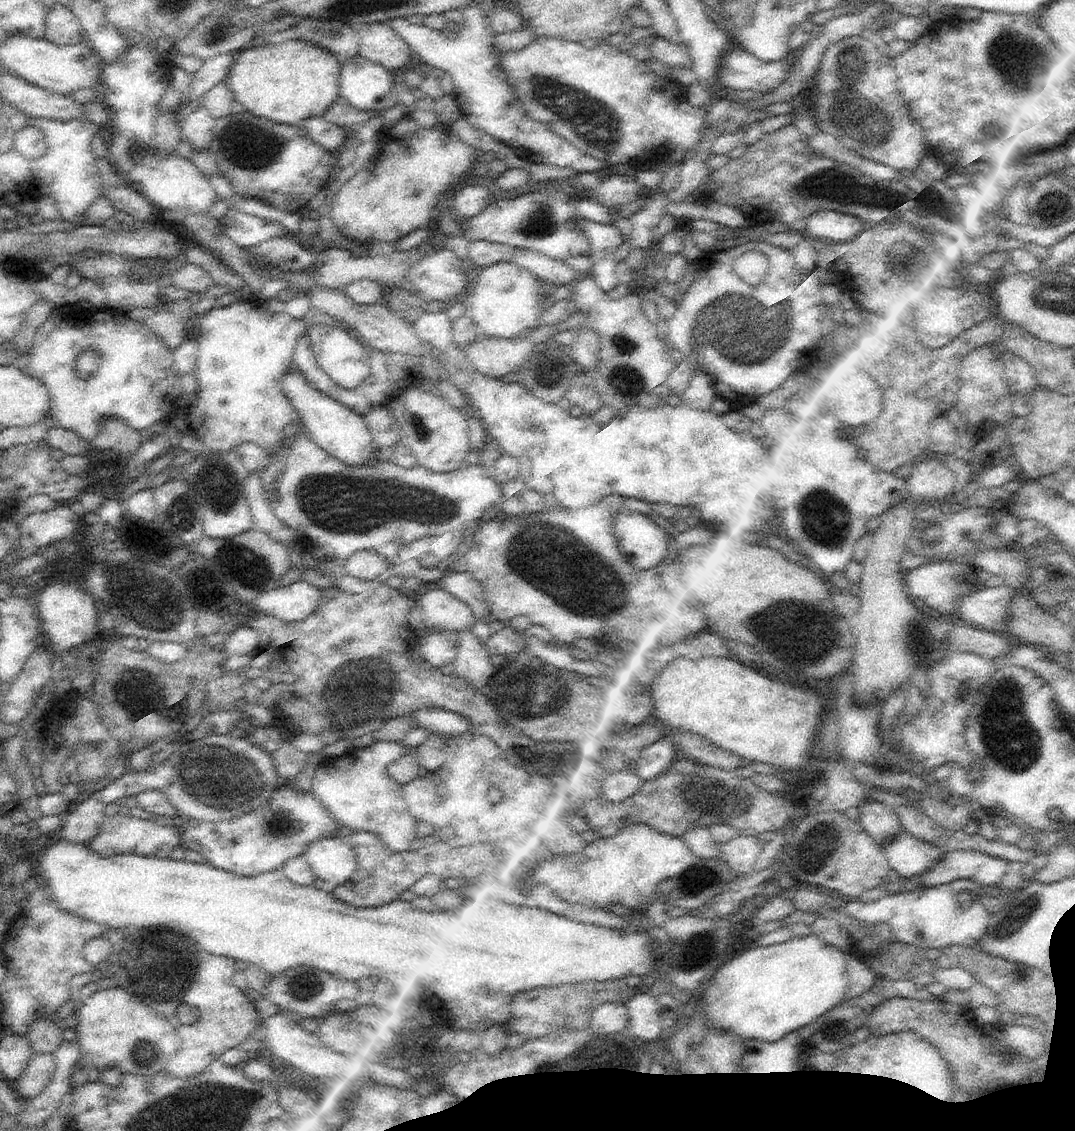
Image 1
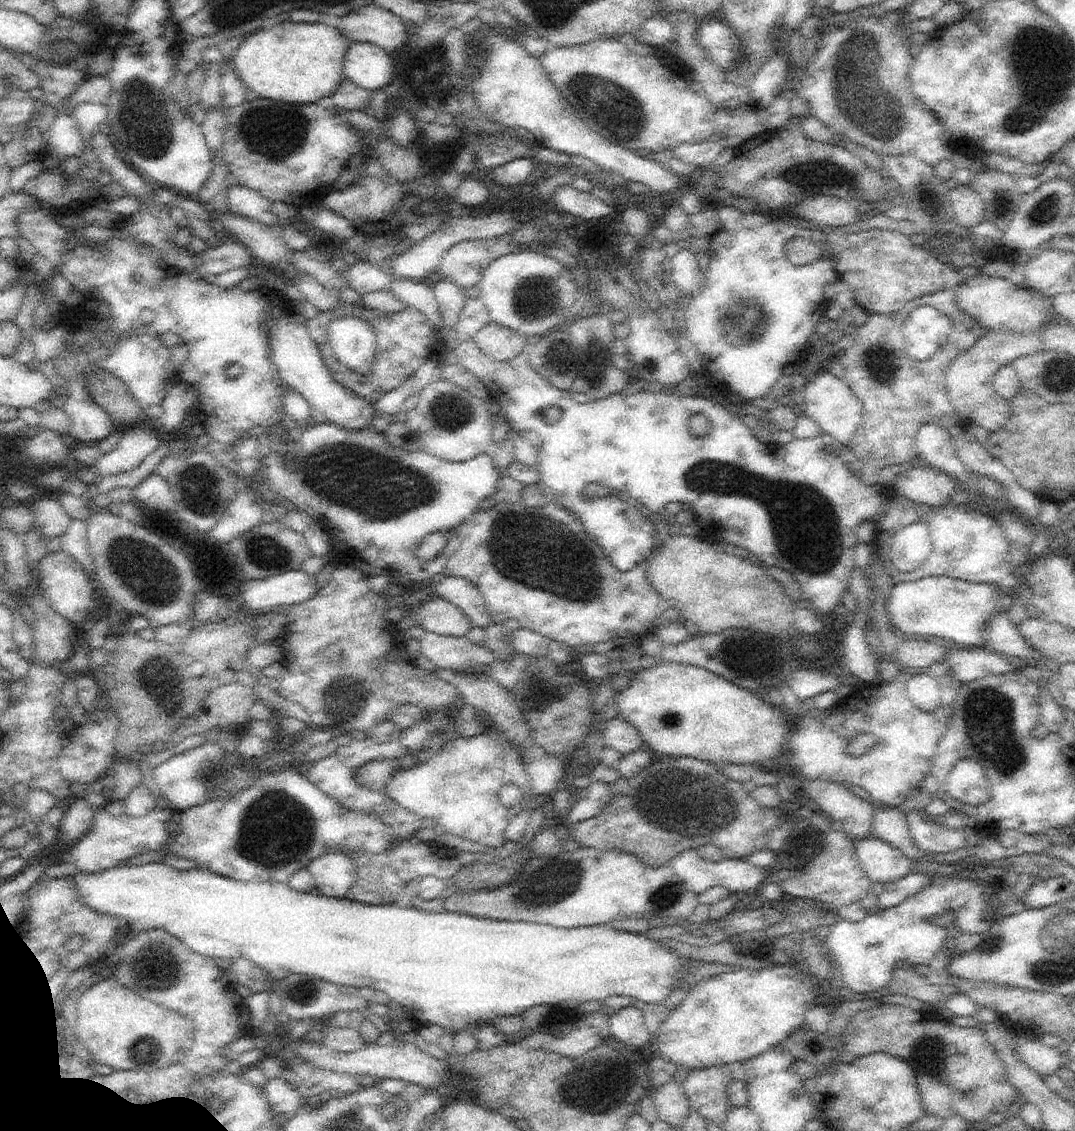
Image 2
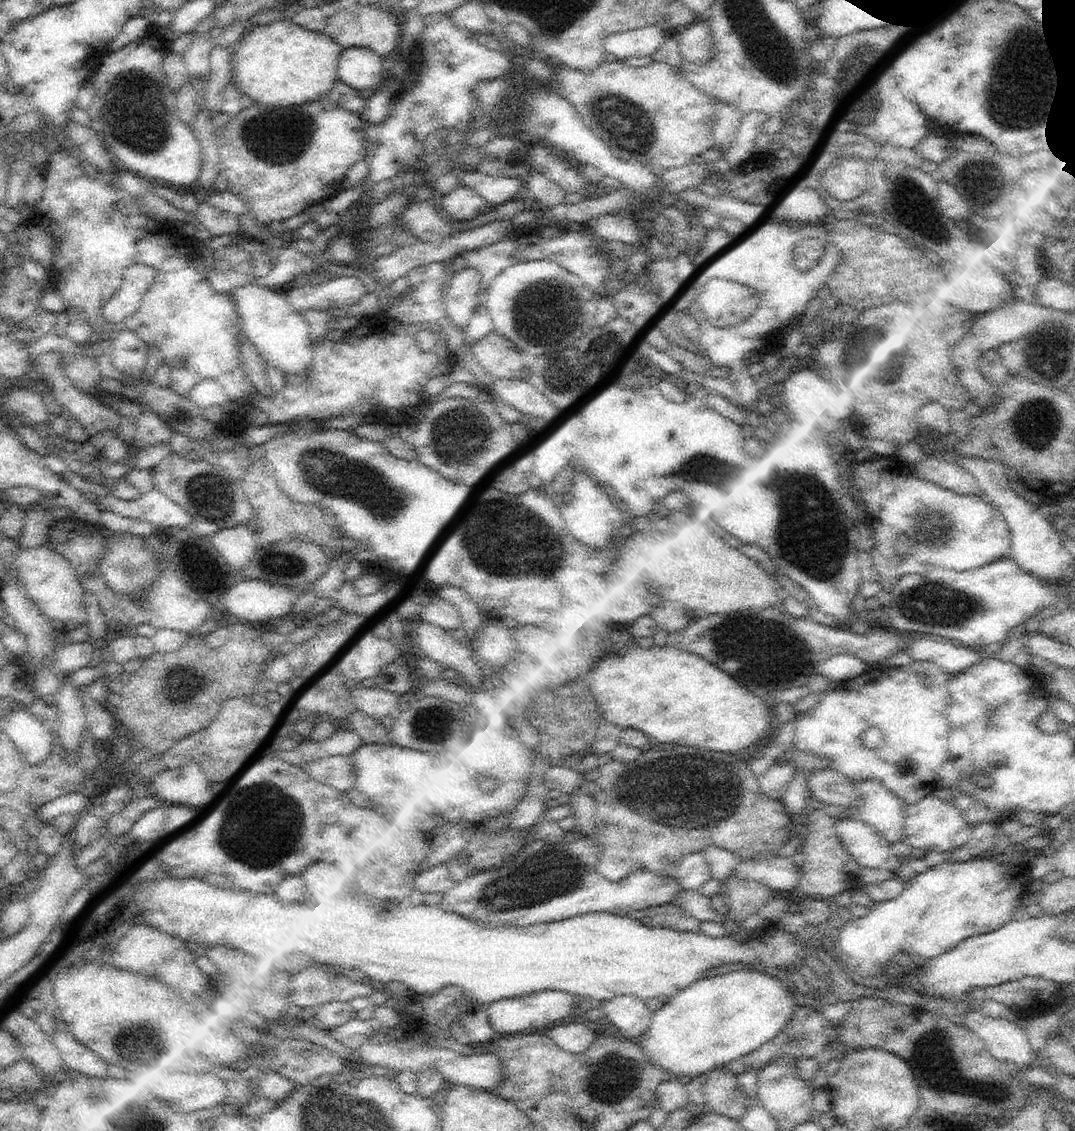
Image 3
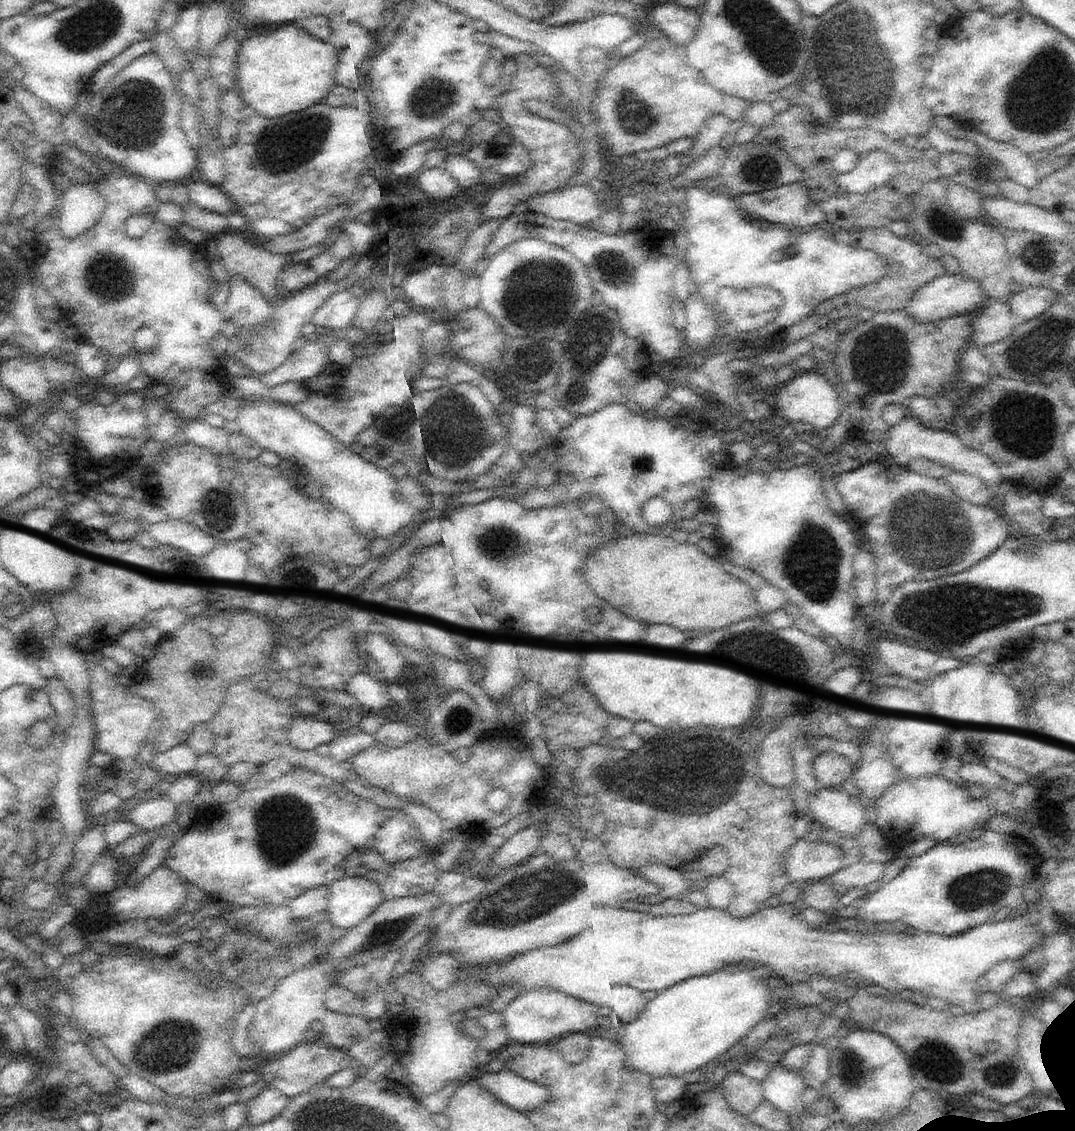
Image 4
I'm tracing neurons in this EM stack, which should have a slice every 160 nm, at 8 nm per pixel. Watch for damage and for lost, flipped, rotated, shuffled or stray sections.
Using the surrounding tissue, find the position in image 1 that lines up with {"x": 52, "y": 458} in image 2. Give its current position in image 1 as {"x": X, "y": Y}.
{"x": 38, "y": 470}

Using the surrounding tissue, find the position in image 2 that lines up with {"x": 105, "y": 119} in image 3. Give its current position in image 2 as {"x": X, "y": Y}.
{"x": 108, "y": 112}

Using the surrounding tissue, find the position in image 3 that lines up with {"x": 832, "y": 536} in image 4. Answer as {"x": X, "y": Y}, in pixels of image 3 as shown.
{"x": 839, "y": 525}

